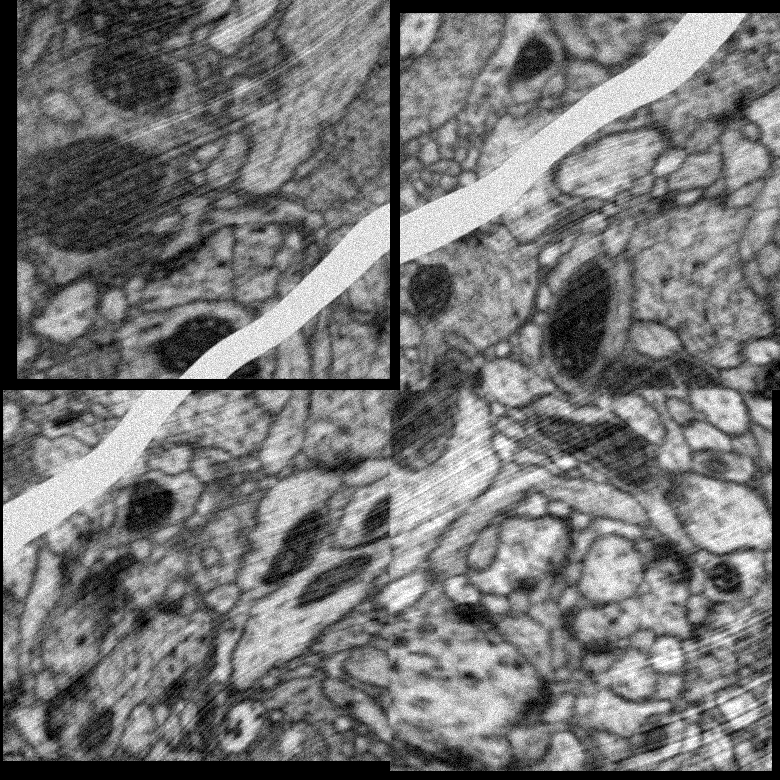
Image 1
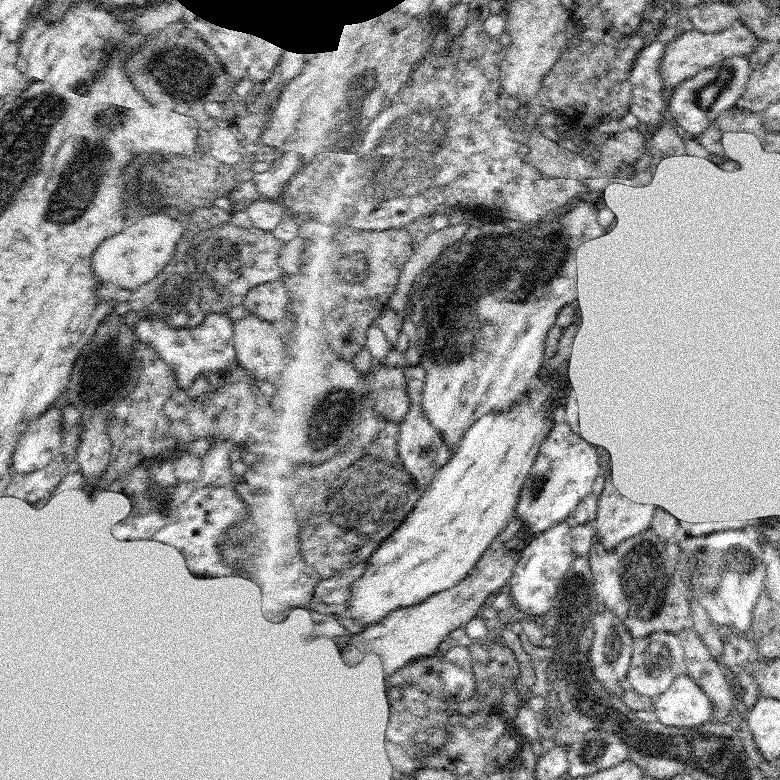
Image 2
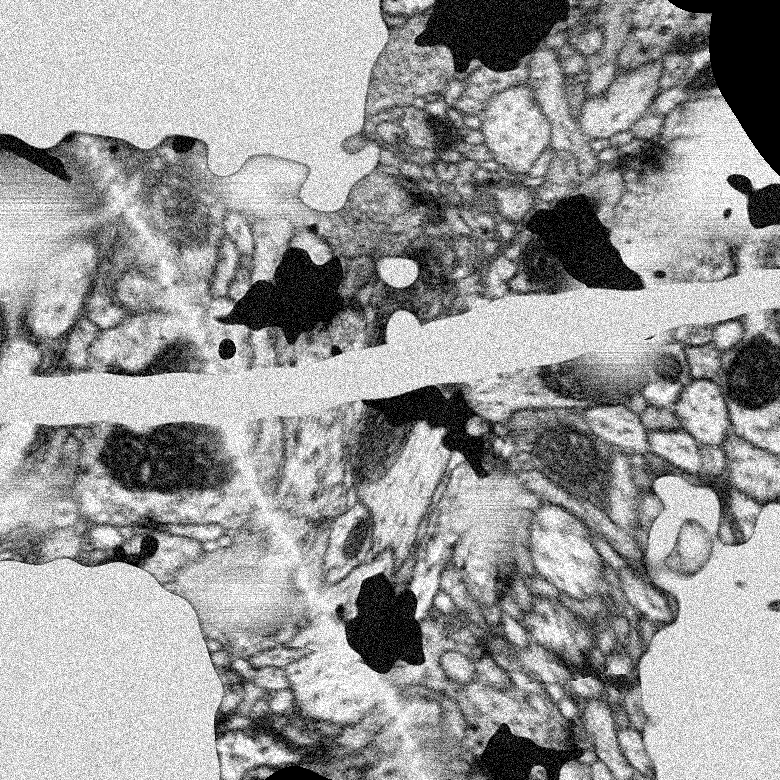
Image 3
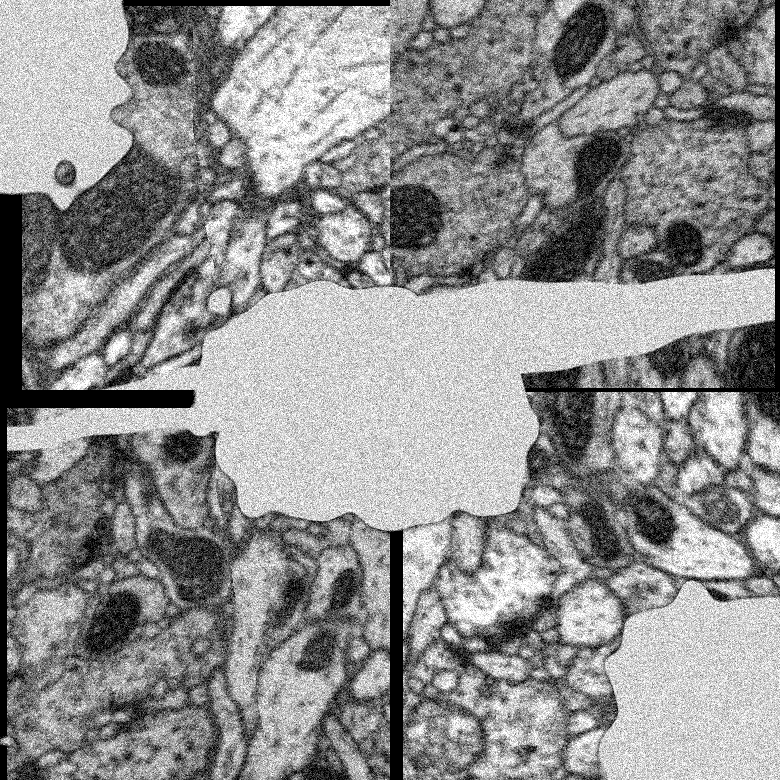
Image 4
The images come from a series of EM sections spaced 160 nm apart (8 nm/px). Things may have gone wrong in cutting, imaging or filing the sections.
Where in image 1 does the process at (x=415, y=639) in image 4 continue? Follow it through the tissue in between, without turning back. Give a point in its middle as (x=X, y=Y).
(x=596, y=499)

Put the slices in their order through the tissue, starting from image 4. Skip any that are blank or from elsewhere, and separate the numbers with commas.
4, 1, 3, 2

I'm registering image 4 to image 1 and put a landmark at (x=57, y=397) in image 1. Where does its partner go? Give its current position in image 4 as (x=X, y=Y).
(x=68, y=521)

